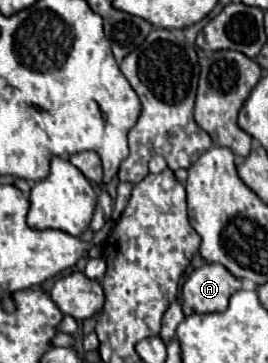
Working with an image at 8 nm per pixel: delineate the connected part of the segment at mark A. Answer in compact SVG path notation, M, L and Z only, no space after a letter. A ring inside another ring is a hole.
M202 265L202 267L194 269L188 275L188 279L184 281L184 285L180 289L182 311L184 311L184 315L192 315L192 311L194 313L218 313L218 311L226 311L230 295L234 295L240 289L242 289L240 279L230 275L222 265Z

